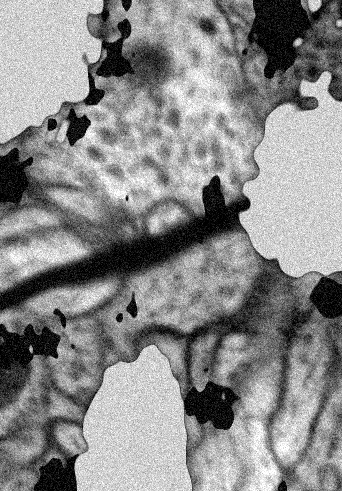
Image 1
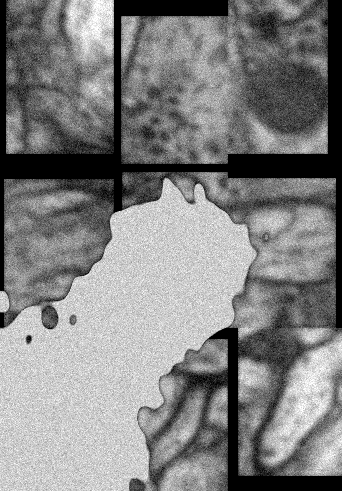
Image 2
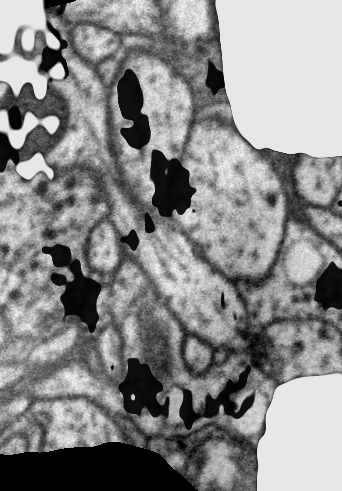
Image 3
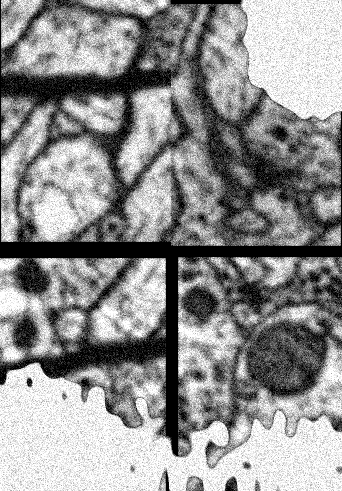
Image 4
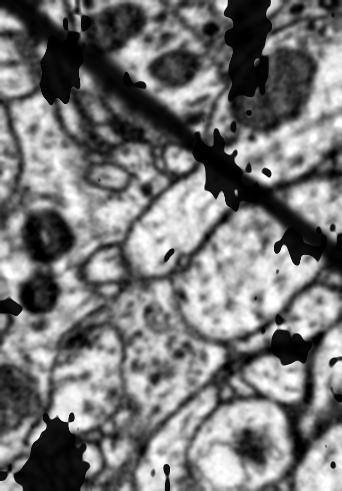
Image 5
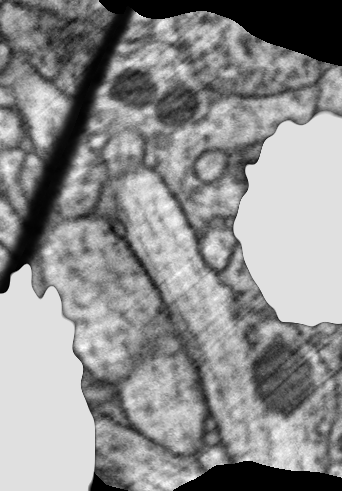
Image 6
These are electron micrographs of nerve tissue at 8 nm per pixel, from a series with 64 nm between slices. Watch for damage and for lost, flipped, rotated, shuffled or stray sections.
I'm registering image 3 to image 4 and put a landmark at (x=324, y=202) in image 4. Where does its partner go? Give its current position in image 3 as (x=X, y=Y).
(x=100, y=253)

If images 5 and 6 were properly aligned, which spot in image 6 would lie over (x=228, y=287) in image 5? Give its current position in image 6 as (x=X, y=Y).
(x=91, y=272)

